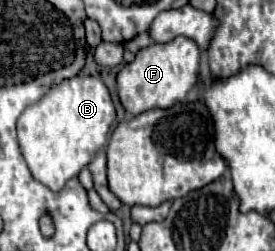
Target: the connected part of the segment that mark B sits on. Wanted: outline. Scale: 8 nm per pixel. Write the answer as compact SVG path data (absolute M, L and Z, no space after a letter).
M78 74L54 86L18 118L18 142L32 176L50 190L60 192L108 144L108 132L114 120L116 108L110 90L98 76Z

